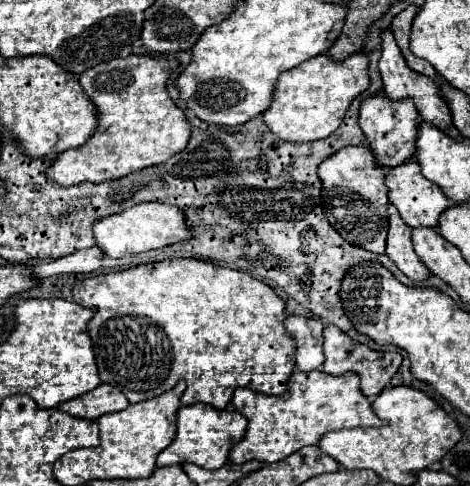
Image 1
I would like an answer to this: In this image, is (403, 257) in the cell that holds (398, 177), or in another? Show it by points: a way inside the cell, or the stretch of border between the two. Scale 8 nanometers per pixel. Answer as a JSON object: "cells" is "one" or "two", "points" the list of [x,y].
{"cells":"two","points":[[389,203],[396,206],[402,219],[413,230]]}

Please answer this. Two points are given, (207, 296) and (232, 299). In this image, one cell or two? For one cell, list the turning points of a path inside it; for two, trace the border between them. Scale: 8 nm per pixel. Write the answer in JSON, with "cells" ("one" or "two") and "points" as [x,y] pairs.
{"cells":"one","points":[[219,300]]}

